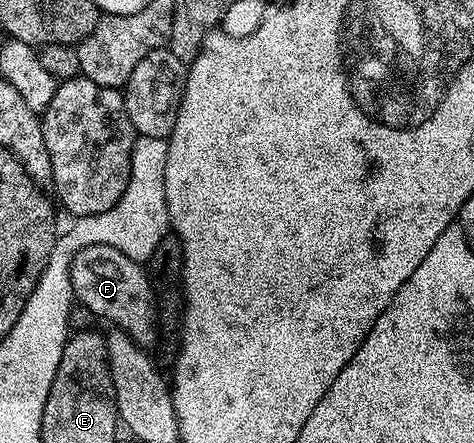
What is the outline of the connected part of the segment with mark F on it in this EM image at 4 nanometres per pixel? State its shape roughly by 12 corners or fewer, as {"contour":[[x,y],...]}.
{"contour":[[117,247],[71,264],[78,304],[140,347],[157,329],[148,270]]}

